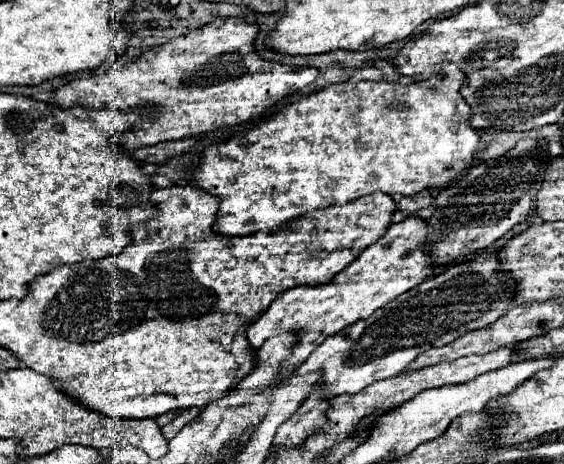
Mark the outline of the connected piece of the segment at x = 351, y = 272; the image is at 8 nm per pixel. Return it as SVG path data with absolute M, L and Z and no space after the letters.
M407 217L405 221L391 225L377 243L361 251L361 255L349 267L337 273L333 281L317 287L293 287L285 291L285 295L279 295L269 305L269 311L265 311L265 315L261 315L261 319L257 319L253 327L249 327L249 347L259 349L265 339L279 335L281 331L295 333L297 343L293 345L293 351L285 361L285 371L297 369L325 337L339 333L347 325L371 317L373 311L377 311L391 299L397 299L401 293L417 287L435 271L429 265L429 257L425 255L425 239L427 223L419 217Z

